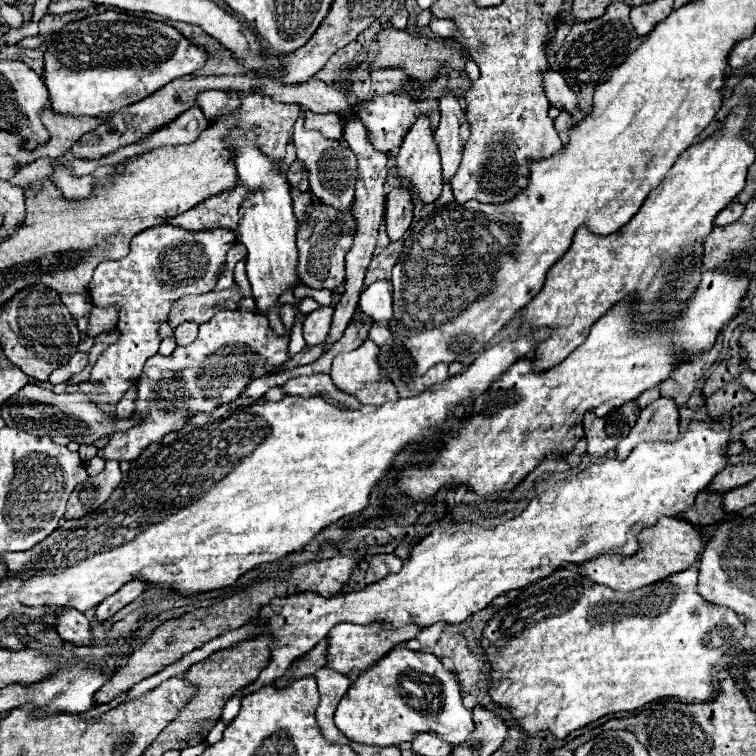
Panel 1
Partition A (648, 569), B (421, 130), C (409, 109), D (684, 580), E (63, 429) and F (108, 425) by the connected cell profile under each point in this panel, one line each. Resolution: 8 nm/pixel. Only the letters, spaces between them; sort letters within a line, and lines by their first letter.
A
B
C
D
E F

